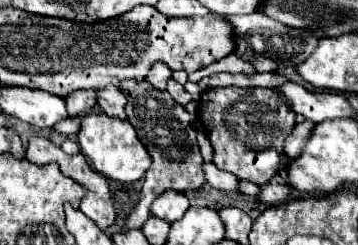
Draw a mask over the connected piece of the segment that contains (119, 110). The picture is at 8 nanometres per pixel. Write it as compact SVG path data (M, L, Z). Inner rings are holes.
M116 89L98 91L98 103L104 109L104 113L126 119L126 99L120 91L116 91Z

